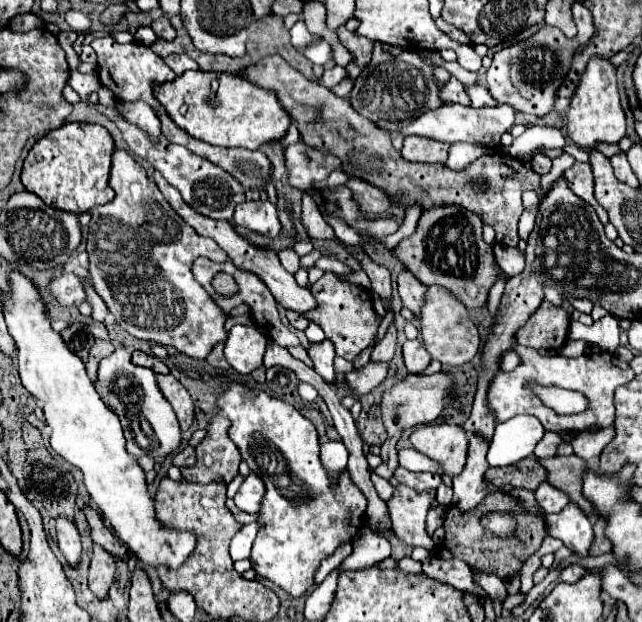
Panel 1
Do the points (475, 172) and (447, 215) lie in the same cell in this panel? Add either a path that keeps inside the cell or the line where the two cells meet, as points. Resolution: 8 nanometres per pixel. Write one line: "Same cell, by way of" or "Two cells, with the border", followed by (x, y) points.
Two cells, with the border (433, 207), (444, 205), (462, 206), (479, 216), (484, 225)

